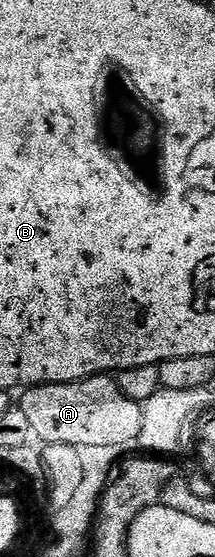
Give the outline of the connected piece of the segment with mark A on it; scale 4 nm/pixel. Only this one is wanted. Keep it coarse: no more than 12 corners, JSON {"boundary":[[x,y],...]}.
{"boundary":[[110,375],[32,385],[20,407],[47,445],[133,446],[142,405]]}

